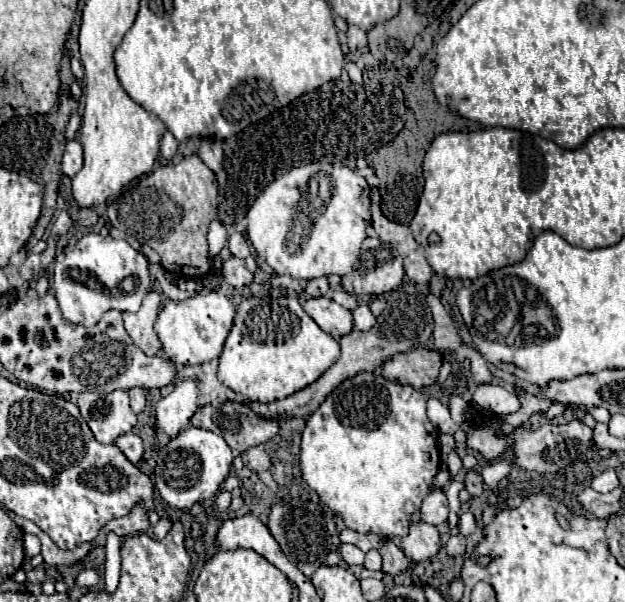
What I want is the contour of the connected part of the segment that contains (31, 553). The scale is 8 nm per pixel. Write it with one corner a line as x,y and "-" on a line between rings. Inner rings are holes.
25,535
23,541
25,541
23,547
25,547
25,557
27,557
27,559
39,555
39,551
41,551
41,543
39,543
39,539
37,539
35,535

